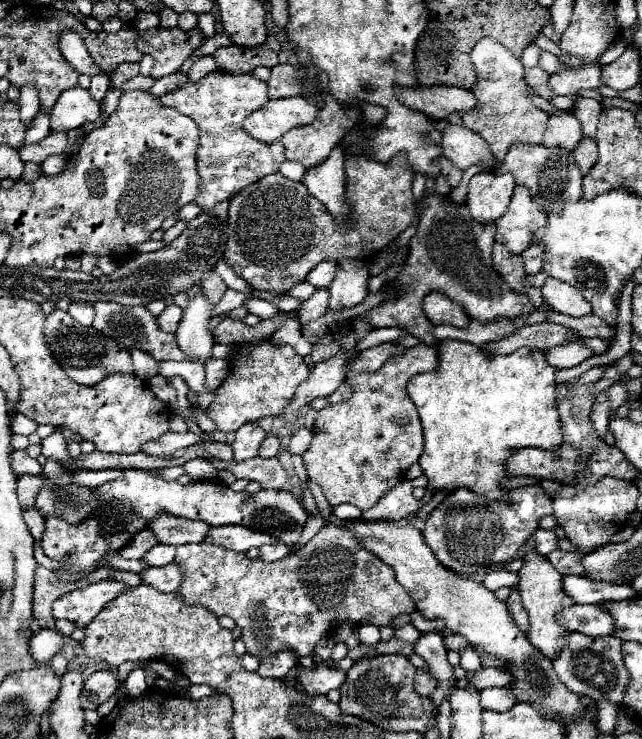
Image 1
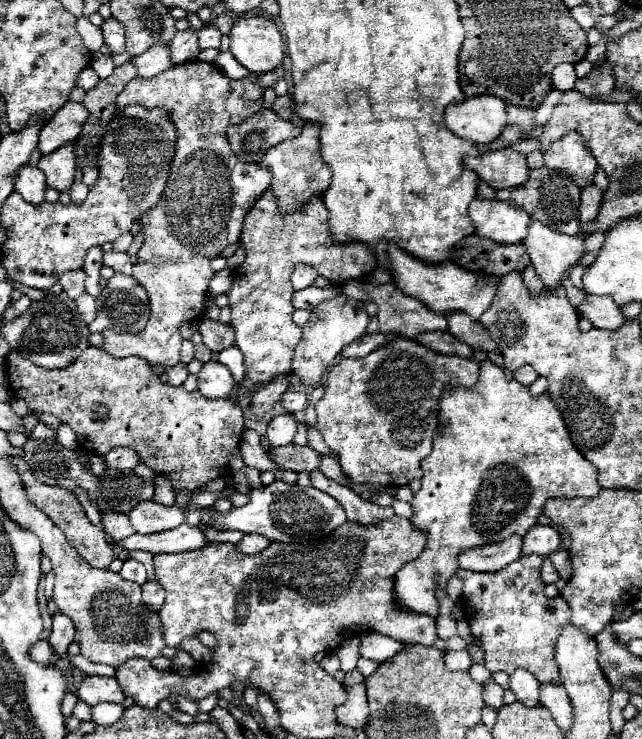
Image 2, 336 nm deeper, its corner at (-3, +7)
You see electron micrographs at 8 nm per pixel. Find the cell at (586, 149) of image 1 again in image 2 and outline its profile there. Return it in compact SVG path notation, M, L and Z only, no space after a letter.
M594 184L588 188L582 188L582 204L580 204L580 234L588 234L588 220L596 220L600 212L600 200L602 190Z

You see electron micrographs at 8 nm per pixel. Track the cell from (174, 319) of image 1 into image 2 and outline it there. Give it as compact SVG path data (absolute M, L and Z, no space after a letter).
M202 318L198 322L198 332L202 334L202 342L212 350L212 352L220 352L228 346L234 344L234 332L230 324L224 324L220 320L210 320L210 318Z

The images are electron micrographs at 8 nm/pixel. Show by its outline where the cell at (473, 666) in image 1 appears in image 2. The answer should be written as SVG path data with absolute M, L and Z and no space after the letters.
M488 682L484 684L484 700L490 708L500 710L504 706L504 688L498 686L496 682Z

